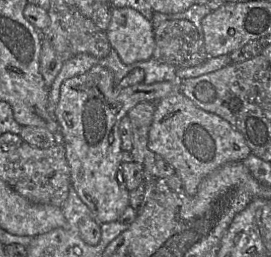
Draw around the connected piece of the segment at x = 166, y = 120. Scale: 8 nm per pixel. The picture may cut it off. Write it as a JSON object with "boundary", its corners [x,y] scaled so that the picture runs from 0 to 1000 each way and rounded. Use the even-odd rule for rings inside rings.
{"boundary":[[[664,346],[572,409],[546,576],[646,658],[690,759],[716,763],[742,704],[804,650],[841,630],[897,626],[926,595],[889,514],[812,451],[727,416]]]}

